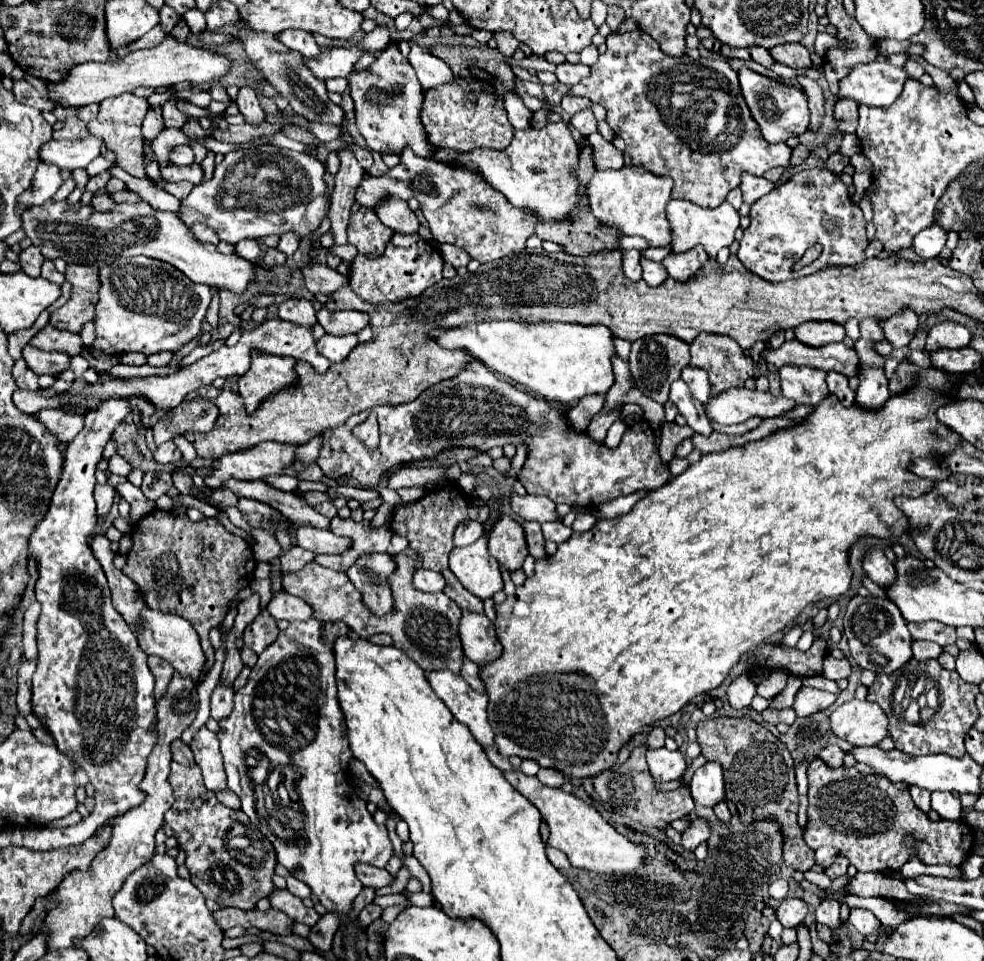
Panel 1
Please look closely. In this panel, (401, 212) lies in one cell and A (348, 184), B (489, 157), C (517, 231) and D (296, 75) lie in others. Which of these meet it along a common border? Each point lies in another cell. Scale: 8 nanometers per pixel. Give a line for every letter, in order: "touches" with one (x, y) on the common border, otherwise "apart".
A: apart
B: apart
C: touches (390, 194)
D: apart

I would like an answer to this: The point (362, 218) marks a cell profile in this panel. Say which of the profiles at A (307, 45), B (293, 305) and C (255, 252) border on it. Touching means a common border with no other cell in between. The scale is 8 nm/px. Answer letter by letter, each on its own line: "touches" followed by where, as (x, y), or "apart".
A: apart
B: apart
C: apart

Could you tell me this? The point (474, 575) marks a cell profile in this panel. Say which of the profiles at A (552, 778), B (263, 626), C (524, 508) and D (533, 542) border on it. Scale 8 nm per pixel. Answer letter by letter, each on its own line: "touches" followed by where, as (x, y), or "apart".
A: apart
B: apart
C: apart
D: apart

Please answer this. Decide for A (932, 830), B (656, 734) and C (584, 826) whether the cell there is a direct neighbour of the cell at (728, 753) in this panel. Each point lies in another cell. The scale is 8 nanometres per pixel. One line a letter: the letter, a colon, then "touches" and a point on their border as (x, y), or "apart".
A: touches (805, 841)
B: apart
C: apart

